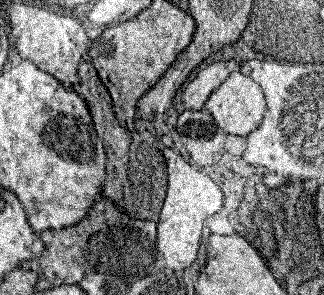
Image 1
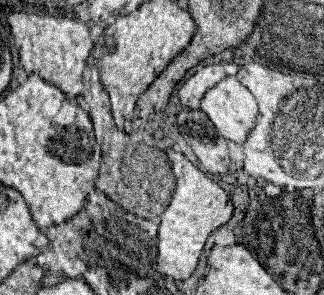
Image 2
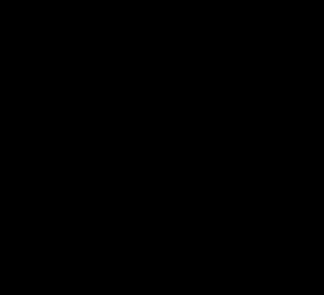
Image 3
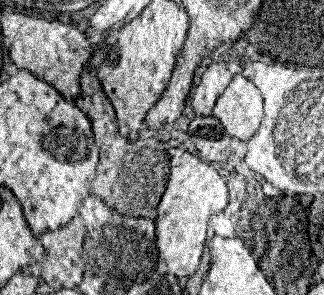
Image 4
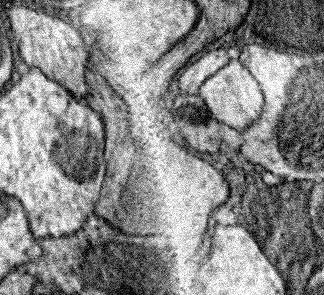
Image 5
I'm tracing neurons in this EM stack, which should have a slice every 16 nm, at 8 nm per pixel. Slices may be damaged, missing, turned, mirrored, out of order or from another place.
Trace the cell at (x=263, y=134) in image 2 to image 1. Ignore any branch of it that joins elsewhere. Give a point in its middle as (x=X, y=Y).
(x=318, y=108)

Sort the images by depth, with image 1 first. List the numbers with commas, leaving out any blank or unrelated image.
1, 4, 5, 2

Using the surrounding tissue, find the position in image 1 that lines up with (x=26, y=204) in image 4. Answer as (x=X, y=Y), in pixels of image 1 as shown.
(x=30, y=207)

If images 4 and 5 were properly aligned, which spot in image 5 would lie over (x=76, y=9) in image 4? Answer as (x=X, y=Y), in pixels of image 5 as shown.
(x=72, y=6)

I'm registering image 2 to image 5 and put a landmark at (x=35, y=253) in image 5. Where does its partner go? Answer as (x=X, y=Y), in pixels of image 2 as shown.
(x=42, y=243)

